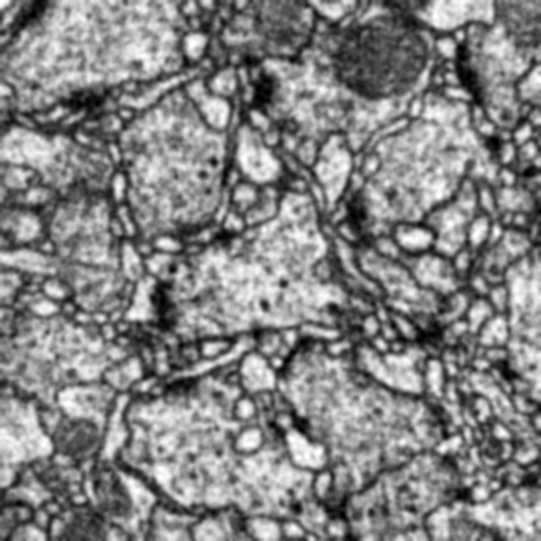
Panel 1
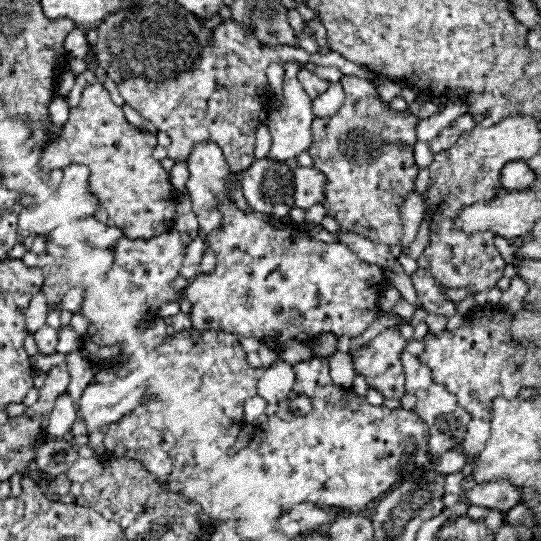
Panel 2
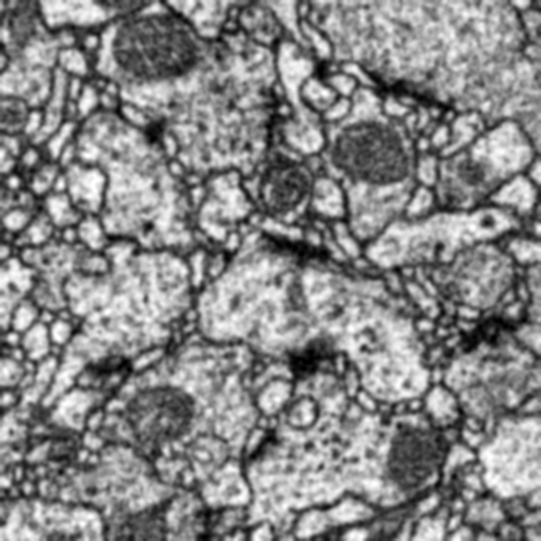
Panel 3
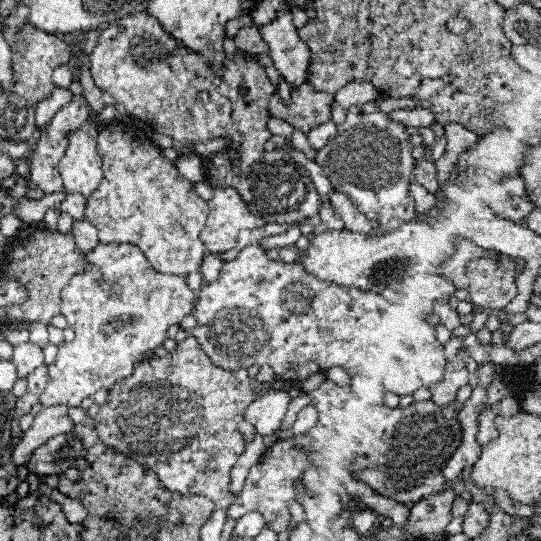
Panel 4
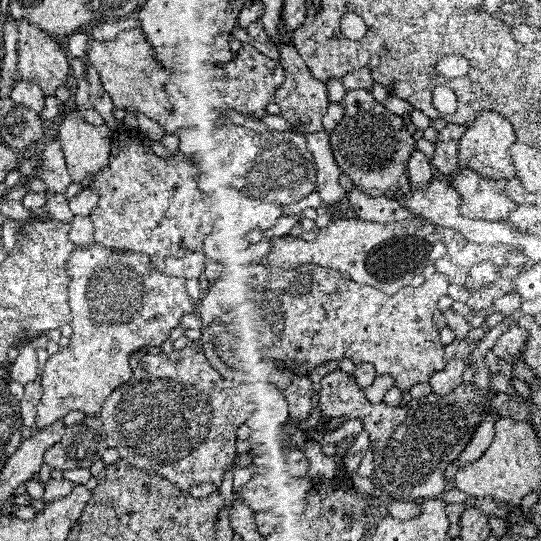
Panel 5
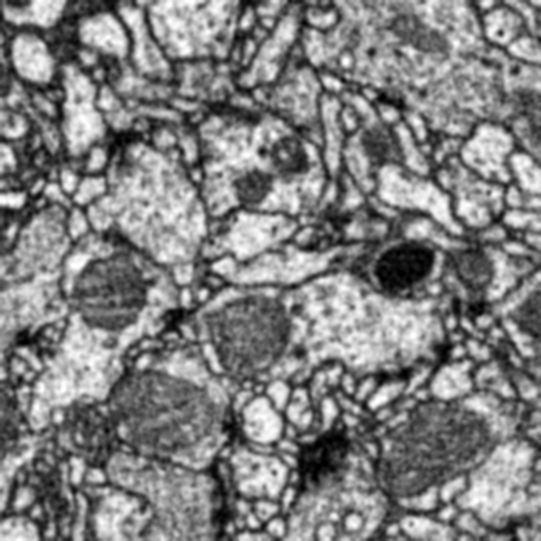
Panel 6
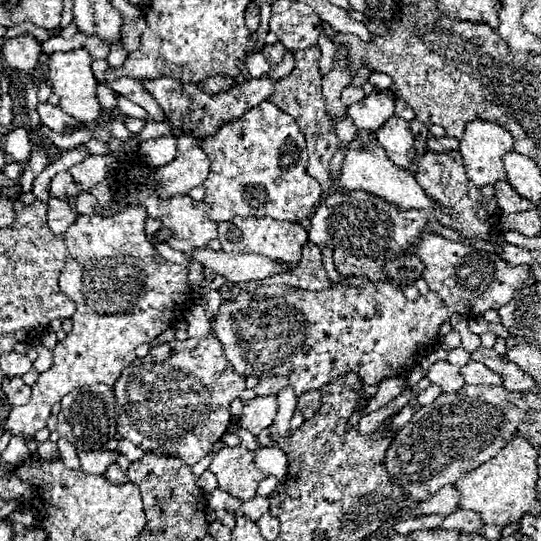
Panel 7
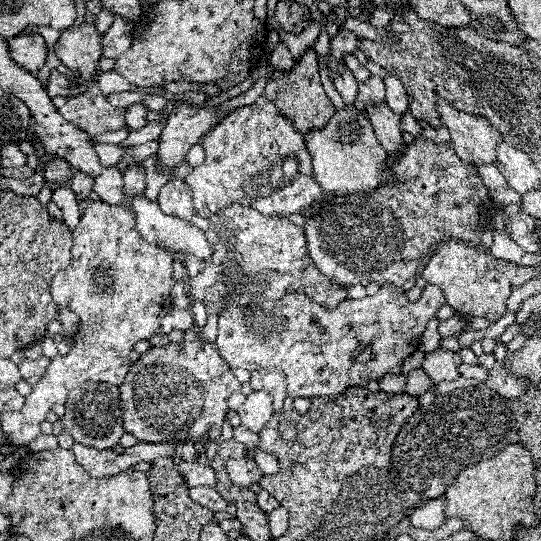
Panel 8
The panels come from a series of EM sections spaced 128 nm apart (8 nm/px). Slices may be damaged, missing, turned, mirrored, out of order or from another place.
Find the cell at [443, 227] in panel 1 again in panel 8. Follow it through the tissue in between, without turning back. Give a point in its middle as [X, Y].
[79, 47]

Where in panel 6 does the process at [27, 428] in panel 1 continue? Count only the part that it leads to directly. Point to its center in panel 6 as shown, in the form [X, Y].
[497, 490]

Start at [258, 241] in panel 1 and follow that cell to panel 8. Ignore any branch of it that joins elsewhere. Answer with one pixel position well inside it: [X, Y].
[324, 352]

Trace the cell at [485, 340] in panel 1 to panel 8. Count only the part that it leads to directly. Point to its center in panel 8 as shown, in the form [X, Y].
[3, 369]

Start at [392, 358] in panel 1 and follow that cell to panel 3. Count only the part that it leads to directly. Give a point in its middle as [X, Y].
[69, 413]

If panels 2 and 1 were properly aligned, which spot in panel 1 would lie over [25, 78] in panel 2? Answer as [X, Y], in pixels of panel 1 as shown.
[510, 85]

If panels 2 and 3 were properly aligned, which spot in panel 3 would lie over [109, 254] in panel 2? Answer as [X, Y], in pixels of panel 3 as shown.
[115, 260]

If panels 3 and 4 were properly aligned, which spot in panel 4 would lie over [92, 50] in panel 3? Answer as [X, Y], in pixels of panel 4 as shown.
[89, 55]

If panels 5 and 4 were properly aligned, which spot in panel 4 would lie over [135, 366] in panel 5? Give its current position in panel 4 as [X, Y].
[131, 362]

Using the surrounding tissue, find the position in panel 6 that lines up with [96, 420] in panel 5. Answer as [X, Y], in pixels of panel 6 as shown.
[96, 411]

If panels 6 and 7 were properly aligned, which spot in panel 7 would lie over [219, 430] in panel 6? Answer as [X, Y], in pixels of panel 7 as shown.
[215, 428]

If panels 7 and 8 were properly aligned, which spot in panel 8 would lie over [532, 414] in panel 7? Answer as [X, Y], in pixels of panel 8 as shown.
[534, 415]

